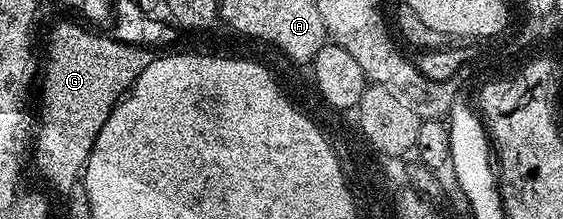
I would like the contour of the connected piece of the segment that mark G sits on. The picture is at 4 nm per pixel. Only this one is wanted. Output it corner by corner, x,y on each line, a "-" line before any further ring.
61,20
57,24
56,35
52,42
52,67
48,73
47,108
45,110
43,138
40,141
40,165
44,173
55,181
61,189
72,184
72,178
80,167
85,155
90,155
94,143
98,139
98,131
110,119
113,109
120,104
122,95
127,94
136,84
138,75
146,71
152,62
153,54
143,45
127,45
112,35
103,37
100,33
91,33
80,25
71,25

